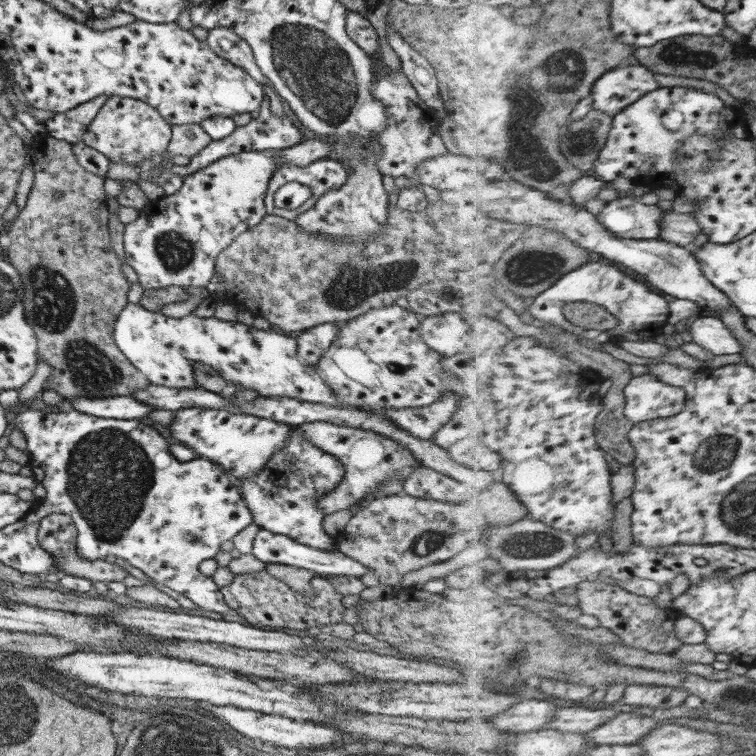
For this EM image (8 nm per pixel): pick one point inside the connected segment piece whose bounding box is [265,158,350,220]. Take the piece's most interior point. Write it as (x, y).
(324, 175)

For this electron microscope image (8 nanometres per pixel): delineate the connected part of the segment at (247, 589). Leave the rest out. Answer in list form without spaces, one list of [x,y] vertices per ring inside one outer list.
[[[263,569],[256,573],[235,575],[235,580],[219,587],[219,592],[229,608],[260,628],[315,631],[318,626],[343,622],[342,613],[346,610],[342,604],[344,596],[336,593],[328,577],[315,576],[310,580],[310,586],[313,588],[314,597],[304,597],[290,589],[282,579],[270,576]]]

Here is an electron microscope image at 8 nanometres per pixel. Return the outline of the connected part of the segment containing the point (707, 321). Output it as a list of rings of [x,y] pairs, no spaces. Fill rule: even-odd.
[[[704,312],[691,324],[690,330],[694,342],[710,350],[714,356],[744,354],[740,339],[736,339],[736,335],[722,320],[721,315]]]

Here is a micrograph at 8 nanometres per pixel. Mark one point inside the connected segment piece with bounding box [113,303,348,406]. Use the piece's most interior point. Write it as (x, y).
(163, 348)

